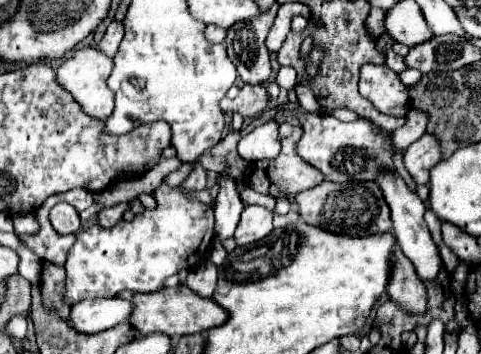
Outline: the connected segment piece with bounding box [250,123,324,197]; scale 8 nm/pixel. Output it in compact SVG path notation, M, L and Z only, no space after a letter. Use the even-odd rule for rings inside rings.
M280 123L278 135L282 143L280 155L268 161L264 173L250 177L250 187L258 193L278 197L278 193L282 191L288 195L296 195L322 183L322 173L306 165L304 159L298 159L294 151L294 141L298 141L300 127L292 123Z

